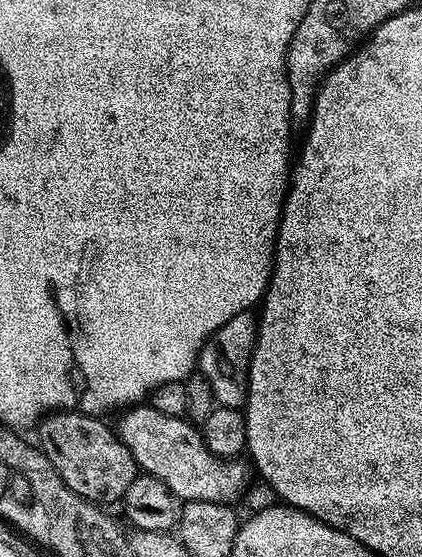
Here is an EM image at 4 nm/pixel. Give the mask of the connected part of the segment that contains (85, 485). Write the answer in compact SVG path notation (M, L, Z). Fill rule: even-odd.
M77 410L50 412L36 427L36 441L47 460L51 460L55 472L63 476L67 488L71 488L90 502L120 503L127 488L131 488L138 476L137 461L131 456L127 444L123 444L123 440L101 422L104 421L100 417L83 414Z

